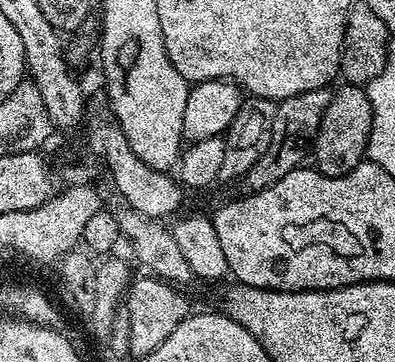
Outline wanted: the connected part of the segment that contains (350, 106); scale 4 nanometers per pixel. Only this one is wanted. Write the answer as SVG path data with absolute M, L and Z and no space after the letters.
M347 83L341 84L341 86L340 90L337 88L335 92L333 92L332 98L330 99L330 107L326 107L326 111L322 115L322 123L318 127L318 135L316 136L316 140L313 141L310 150L311 156L313 158L316 156L316 161L314 161L315 168L319 169L320 173L322 175L326 175L327 177L341 177L350 171L354 171L354 167L358 167L360 162L365 160L368 151L368 144L370 143L370 131L372 130L372 104L368 98L367 88L362 85L350 85Z

